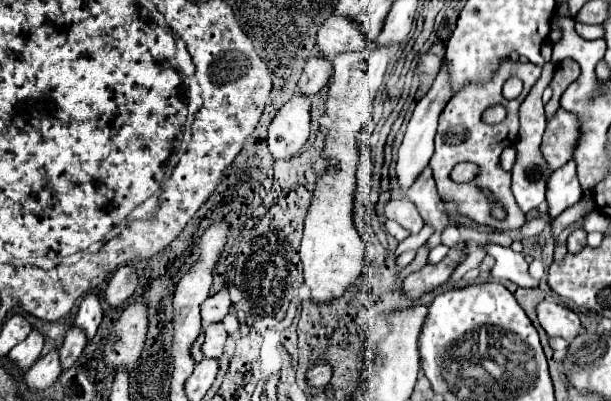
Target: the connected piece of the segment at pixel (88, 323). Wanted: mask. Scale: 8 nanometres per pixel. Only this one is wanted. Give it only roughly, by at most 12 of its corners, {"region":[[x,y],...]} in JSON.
{"region":[[85,295],[73,325],[95,337],[101,323],[101,299]]}

